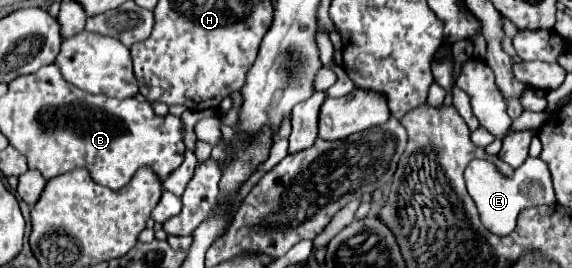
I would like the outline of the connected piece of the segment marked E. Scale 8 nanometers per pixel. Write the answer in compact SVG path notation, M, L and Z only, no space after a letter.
M527 158L520 168L515 169L513 176L506 180L503 180L494 164L476 159L467 166L464 179L468 194L478 208L482 224L496 236L506 236L514 230L516 216L522 208L556 202L548 167L540 158Z

